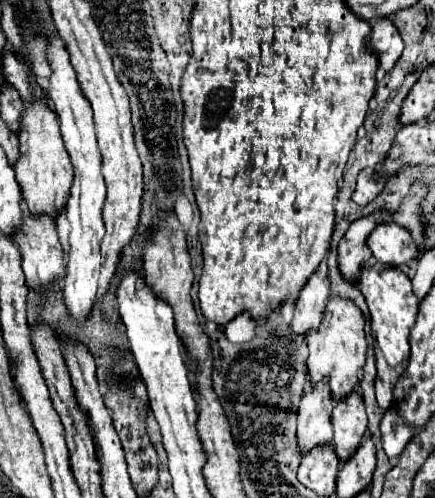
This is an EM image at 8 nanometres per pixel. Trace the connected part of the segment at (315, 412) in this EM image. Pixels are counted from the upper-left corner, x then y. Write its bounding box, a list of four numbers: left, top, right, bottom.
[298,380,336,456]

